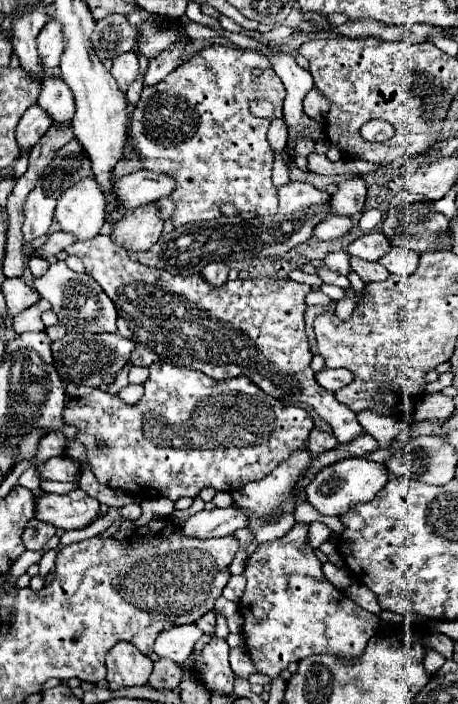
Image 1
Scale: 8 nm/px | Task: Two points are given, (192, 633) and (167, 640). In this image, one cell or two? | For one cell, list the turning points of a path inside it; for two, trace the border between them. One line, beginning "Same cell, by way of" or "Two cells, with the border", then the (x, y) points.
Same cell, by way of (179, 636)

